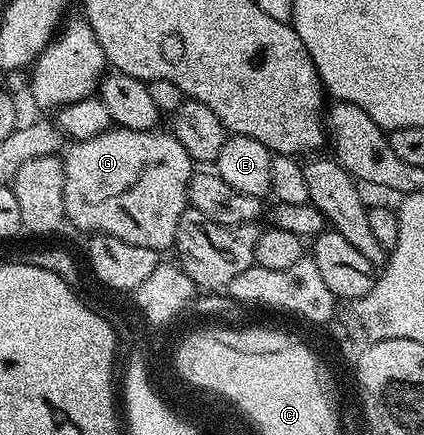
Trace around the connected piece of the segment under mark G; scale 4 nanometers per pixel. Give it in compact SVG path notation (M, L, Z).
M113 128L94 136L90 140L72 142L63 151L64 175L66 176L66 188L64 189L64 216L69 223L73 222L80 230L88 230L89 235L109 234L118 240L126 240L126 244L138 244L138 248L150 248L157 252L164 252L164 249L175 247L176 233L178 232L178 220L190 206L190 187L194 173L194 163L191 156L178 144L178 140L171 132L163 129L154 130L125 130L123 128Z

